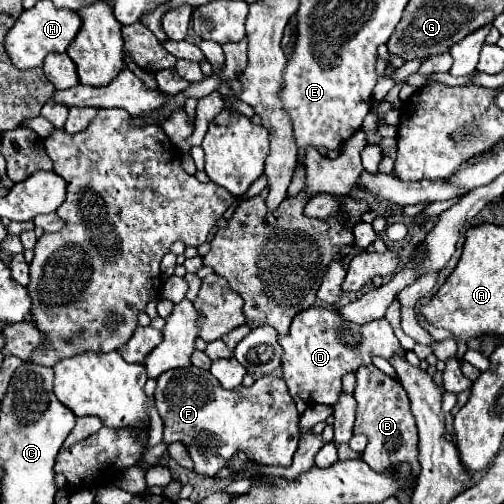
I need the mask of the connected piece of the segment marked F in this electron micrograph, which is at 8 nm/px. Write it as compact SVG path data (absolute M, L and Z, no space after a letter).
M190 365L160 375L158 387L154 391L154 399L156 399L156 409L164 421L164 443L182 441L190 451L194 469L202 475L210 475L210 477L216 475L220 469L228 465L230 457L238 451L248 453L248 457L256 463L286 467L292 463L292 455L298 449L298 411L286 389L286 383L280 377L266 375L262 379L256 379L256 383L250 387L238 385L236 389L226 391L210 375L210 371Z

